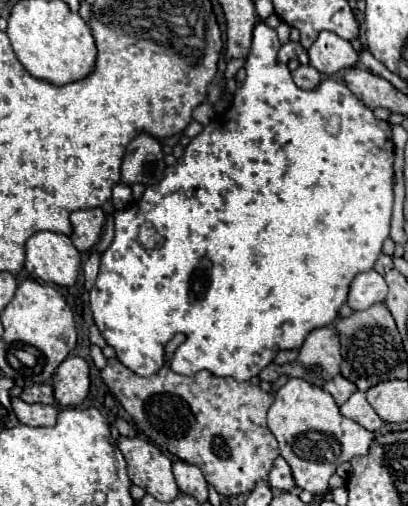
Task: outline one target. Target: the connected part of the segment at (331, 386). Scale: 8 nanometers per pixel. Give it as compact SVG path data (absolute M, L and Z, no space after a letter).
M336 376L336 378L328 380L322 388L324 388L328 394L332 394L332 398L336 400L338 406L342 406L342 404L356 392L356 386L352 386L352 382L348 382L344 376Z

